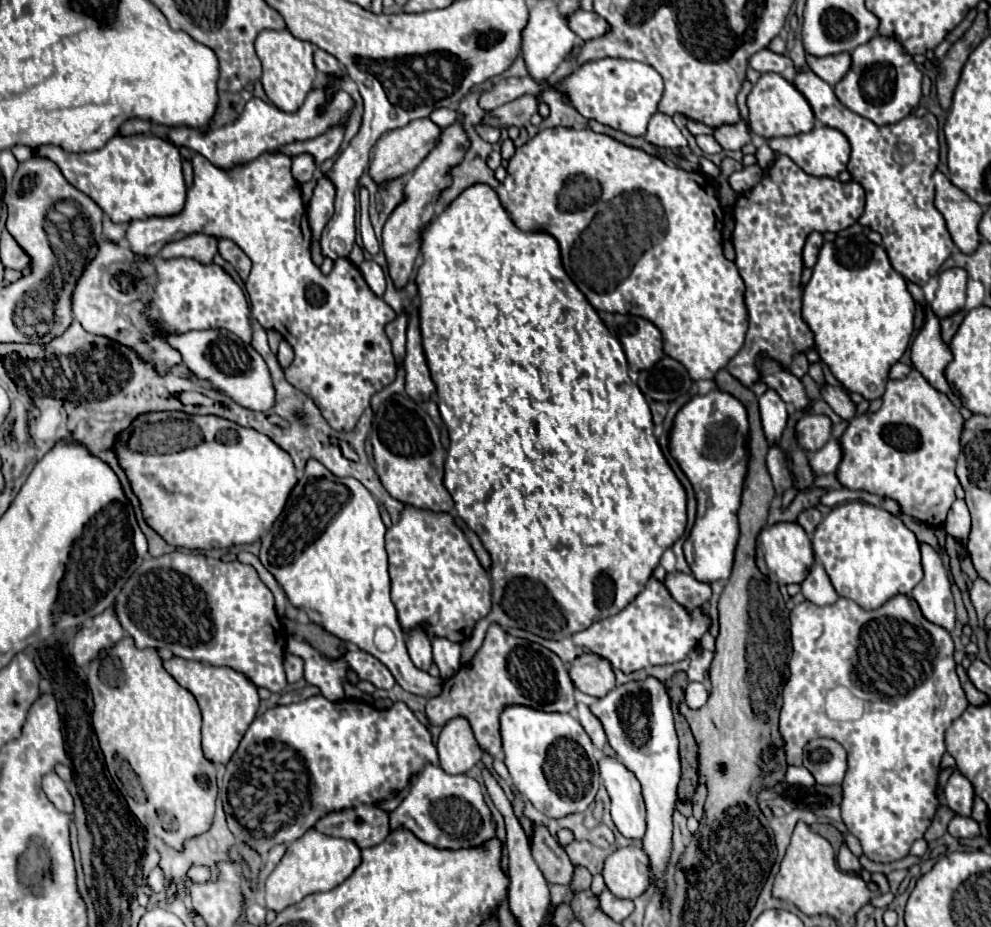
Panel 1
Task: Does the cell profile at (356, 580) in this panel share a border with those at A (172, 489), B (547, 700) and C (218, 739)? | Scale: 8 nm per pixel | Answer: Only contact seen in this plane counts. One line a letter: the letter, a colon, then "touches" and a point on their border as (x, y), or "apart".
A: touches (281, 511)
B: touches (439, 693)
C: apart

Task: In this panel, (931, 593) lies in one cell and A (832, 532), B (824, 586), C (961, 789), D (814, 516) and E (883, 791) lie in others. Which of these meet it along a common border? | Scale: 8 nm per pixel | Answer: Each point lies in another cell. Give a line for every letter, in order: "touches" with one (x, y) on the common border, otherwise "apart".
A: touches (922, 570)
B: apart
C: apart
D: apart
E: touches (927, 619)

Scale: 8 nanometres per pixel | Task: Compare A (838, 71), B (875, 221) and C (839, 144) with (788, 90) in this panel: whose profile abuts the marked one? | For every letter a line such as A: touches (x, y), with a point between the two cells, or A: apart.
A: apart
B: touches (805, 98)
C: touches (793, 134)

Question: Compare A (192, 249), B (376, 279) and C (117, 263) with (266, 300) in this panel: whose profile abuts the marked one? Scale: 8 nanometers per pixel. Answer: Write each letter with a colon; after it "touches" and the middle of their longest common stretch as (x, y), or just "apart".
A: touches (186, 236)
B: touches (367, 284)
C: touches (139, 254)

